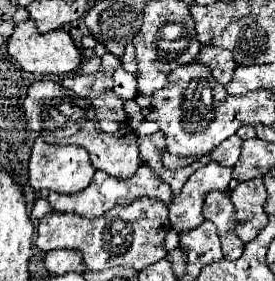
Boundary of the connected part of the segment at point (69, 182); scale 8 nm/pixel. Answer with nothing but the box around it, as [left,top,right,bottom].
[29,137,95,193]

